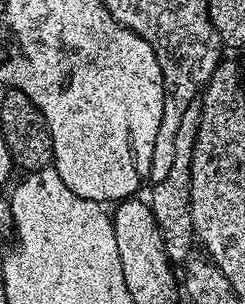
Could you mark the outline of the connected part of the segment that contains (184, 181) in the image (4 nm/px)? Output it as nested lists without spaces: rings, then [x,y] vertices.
[[[196,99],[186,108],[180,127],[177,128],[177,135],[174,141],[176,151],[173,155],[172,167],[169,168],[165,179],[152,185],[151,198],[149,197],[149,205],[154,214],[155,223],[158,224],[159,231],[166,244],[166,252],[172,263],[175,264],[181,264],[190,257],[192,253],[191,244],[193,246],[195,242],[192,228],[191,172],[193,148],[196,146],[197,130],[200,127],[202,111],[203,103],[200,99]]]

